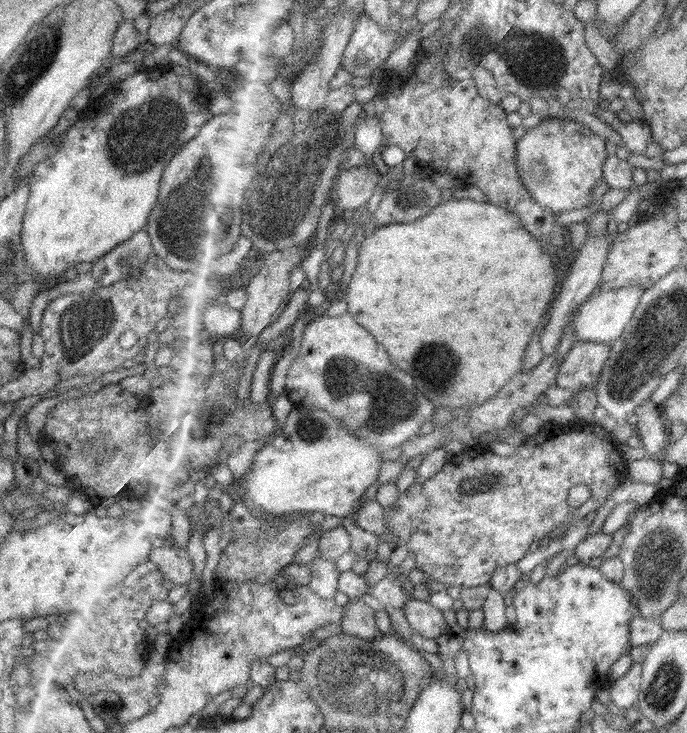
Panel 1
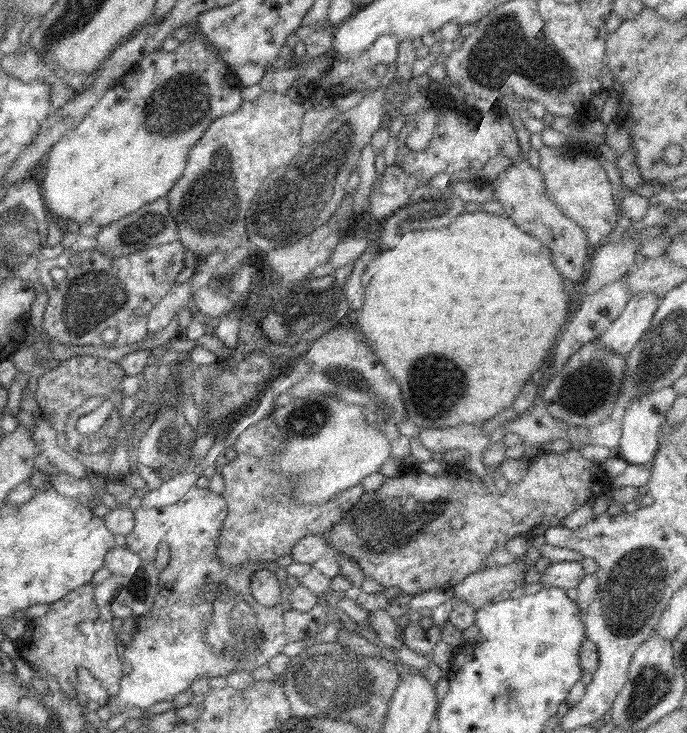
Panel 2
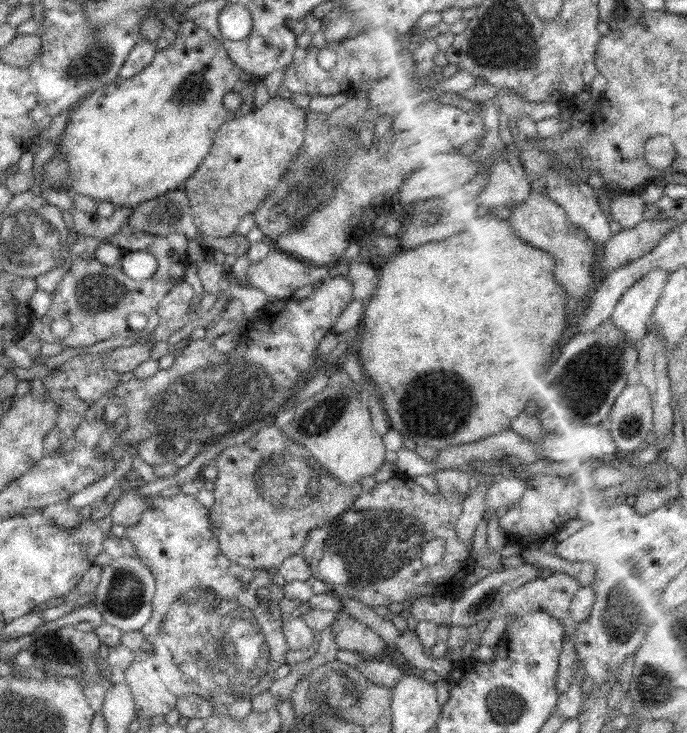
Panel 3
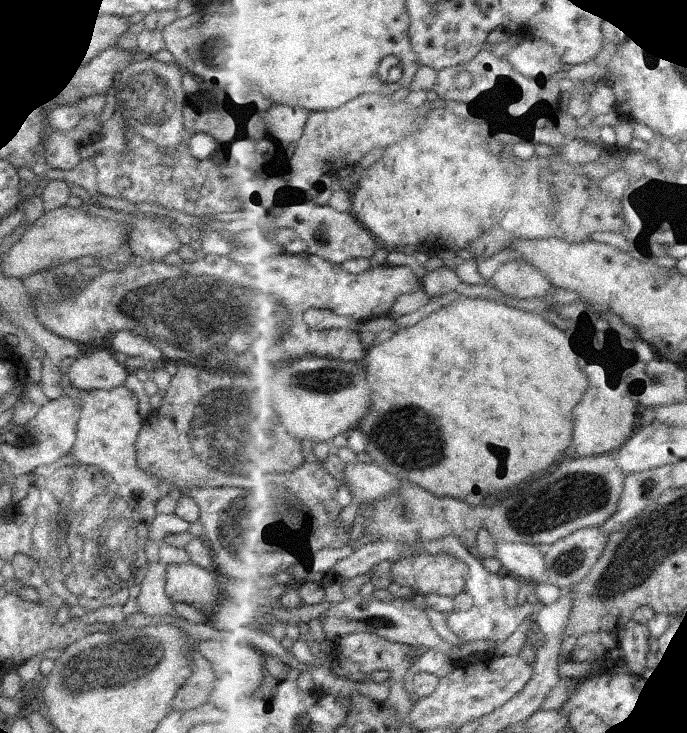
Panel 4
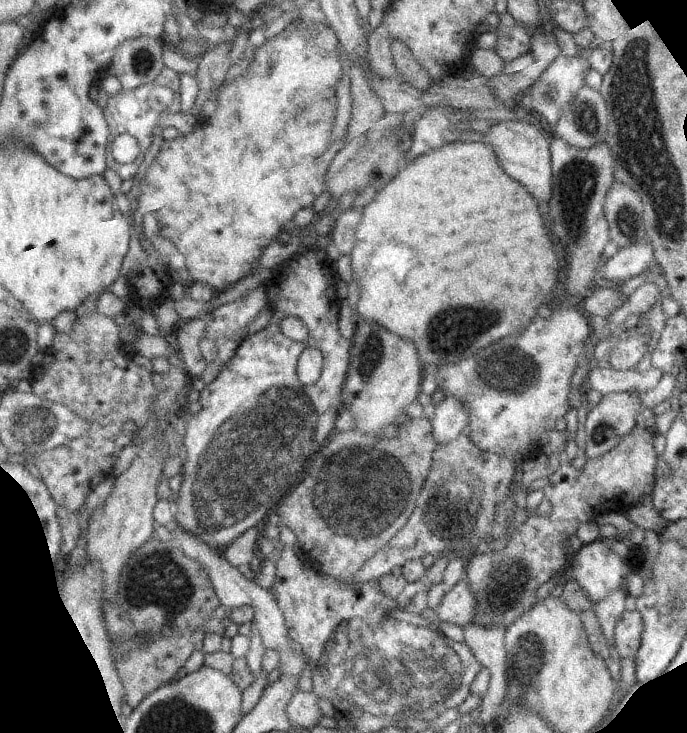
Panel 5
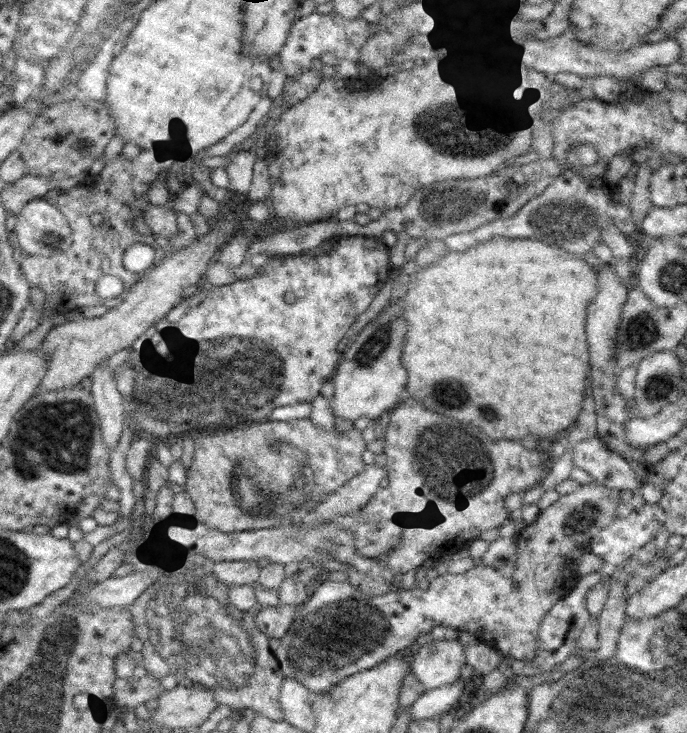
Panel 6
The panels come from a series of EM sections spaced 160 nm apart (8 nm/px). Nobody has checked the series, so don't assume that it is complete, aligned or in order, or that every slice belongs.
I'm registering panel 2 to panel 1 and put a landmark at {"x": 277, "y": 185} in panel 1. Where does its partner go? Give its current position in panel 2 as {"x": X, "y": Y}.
{"x": 291, "y": 187}

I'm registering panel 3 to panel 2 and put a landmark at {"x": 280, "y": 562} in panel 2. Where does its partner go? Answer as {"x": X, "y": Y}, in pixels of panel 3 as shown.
{"x": 276, "y": 577}

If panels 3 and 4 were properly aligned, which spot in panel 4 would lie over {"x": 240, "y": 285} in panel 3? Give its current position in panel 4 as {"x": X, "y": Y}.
{"x": 299, "y": 230}

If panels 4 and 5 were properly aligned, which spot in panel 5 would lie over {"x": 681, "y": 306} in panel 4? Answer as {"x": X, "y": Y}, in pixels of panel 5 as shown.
{"x": 421, "y": 40}

